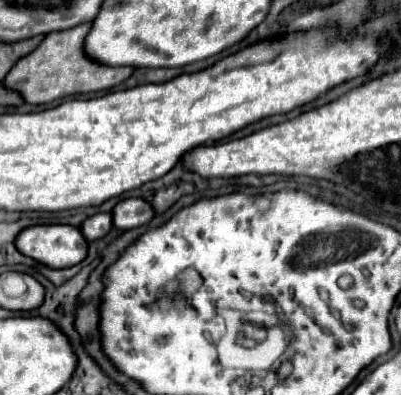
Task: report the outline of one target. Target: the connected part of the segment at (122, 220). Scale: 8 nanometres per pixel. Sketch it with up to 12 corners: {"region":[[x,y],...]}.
{"region":[[123,199],[113,209],[121,231],[147,225],[155,209],[143,199]]}

